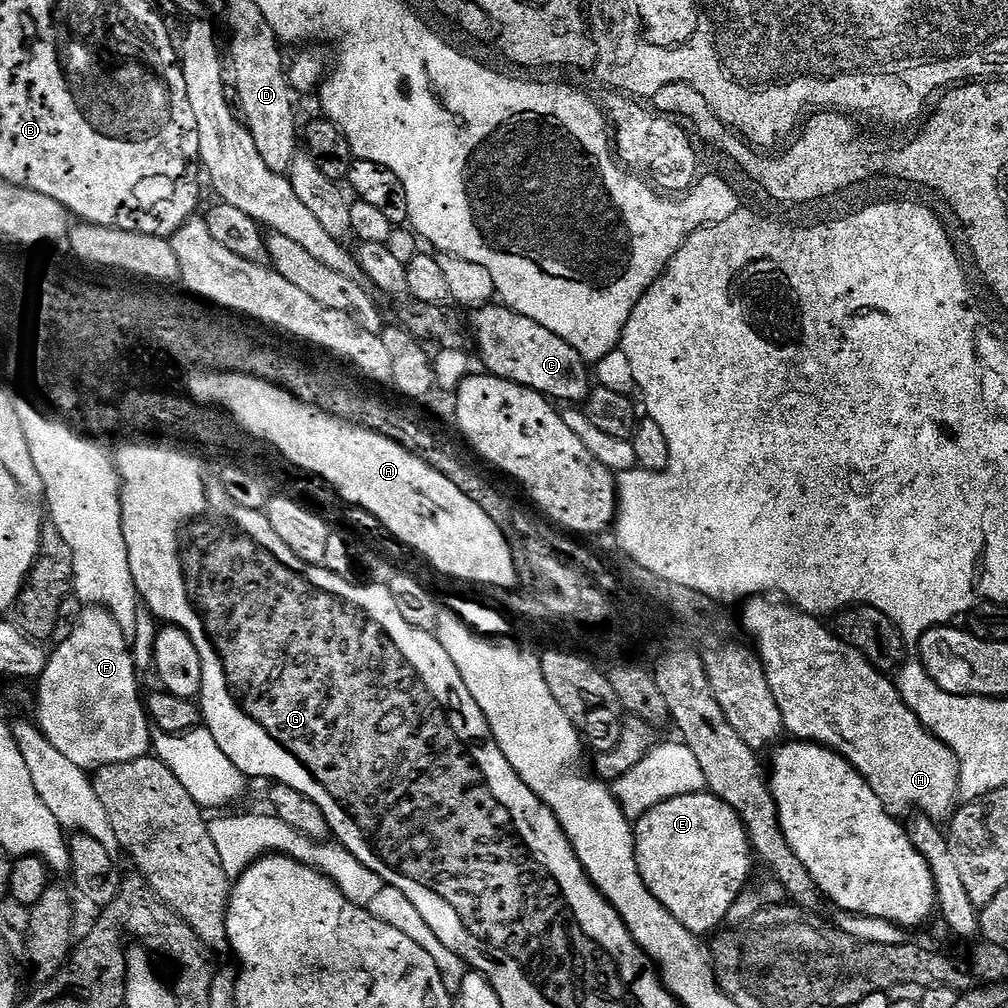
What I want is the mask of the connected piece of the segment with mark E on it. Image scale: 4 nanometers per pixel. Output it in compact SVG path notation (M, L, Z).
M709 790L682 794L642 814L635 821L634 831L638 874L642 874L646 890L650 890L650 894L654 894L654 898L658 898L658 902L662 902L662 906L666 906L668 913L678 918L686 930L697 934L715 933L721 927L719 924L728 920L728 911L734 902L749 887L748 875L754 863L752 843L735 810Z

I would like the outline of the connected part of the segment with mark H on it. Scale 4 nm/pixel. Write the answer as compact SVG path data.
M771 595L749 596L743 601L744 620L742 616L743 631L753 640L754 651L759 656L766 678L772 687L774 698L778 702L778 710L782 710L782 718L784 719L784 727L789 733L793 732L796 740L806 740L813 744L823 744L826 748L833 748L842 758L850 761L853 768L858 770L858 774L862 774L862 778L874 790L874 794L878 794L878 798L882 802L884 809L897 818L904 818L907 812L912 812L915 808L921 808L926 815L932 820L947 821L953 815L954 809L958 804L960 795L960 763L958 758L950 751L942 741L937 740L933 736L932 731L922 726L922 722L914 714L914 710L910 708L902 698L900 691L896 689L895 683L885 673L875 668L859 650L854 649L848 644L847 640L842 640L837 633L827 628L824 624L819 624L815 620L812 612L803 612L791 602L785 602L780 598L773 598Z

